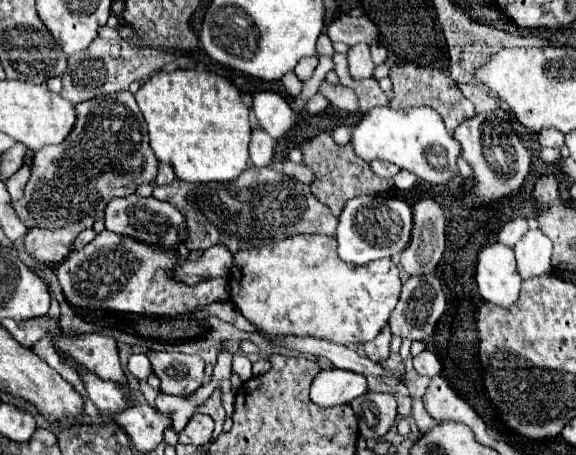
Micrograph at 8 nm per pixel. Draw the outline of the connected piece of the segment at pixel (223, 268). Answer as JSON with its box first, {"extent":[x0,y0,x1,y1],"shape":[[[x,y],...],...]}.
{"extent":[176,247,232,283],"shape":[[[210,247],[204,251],[202,259],[192,263],[186,261],[182,267],[176,267],[176,279],[182,279],[184,283],[198,283],[204,279],[212,279],[212,277],[230,277],[230,269],[232,269],[232,253],[226,247]]]}

